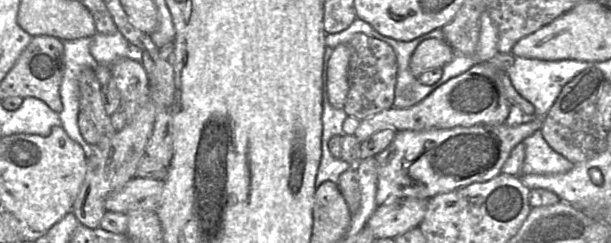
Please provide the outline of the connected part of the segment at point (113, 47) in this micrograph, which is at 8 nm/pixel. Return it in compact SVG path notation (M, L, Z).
M119 31L107 35L96 32L92 36L90 53L99 64L108 67L121 58L129 58L142 63L142 51Z

